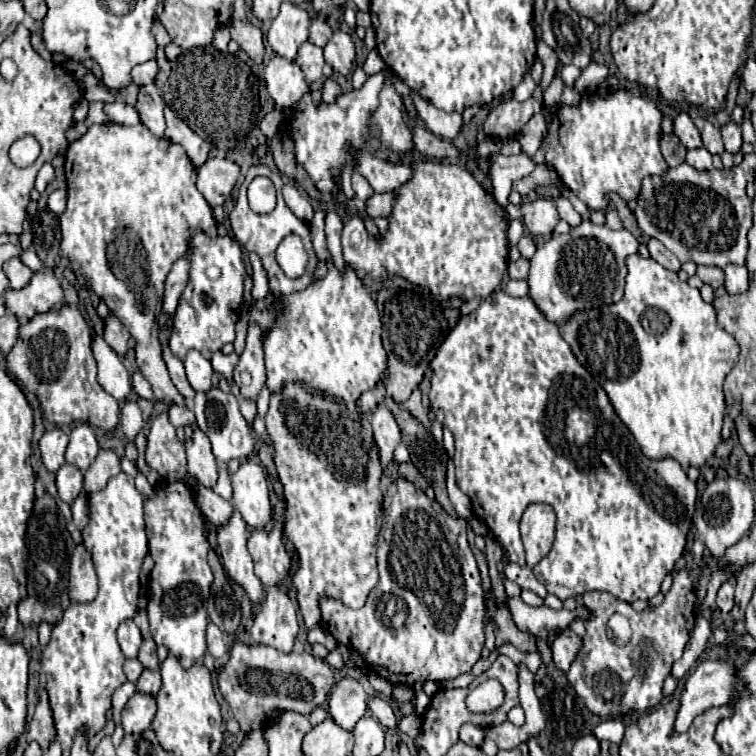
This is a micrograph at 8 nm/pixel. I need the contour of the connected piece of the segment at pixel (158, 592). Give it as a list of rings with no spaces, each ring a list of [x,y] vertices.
[[[170,482],[170,484],[164,484],[160,486],[158,490],[154,490],[154,494],[150,498],[144,498],[144,520],[146,520],[146,534],[148,534],[148,546],[150,546],[150,556],[154,558],[154,568],[152,568],[152,574],[150,574],[150,590],[148,590],[148,622],[150,622],[150,632],[154,636],[154,642],[156,644],[164,644],[180,662],[184,668],[190,668],[194,666],[206,652],[206,624],[208,624],[208,598],[210,598],[210,588],[212,588],[212,570],[208,566],[208,552],[210,552],[210,544],[208,544],[208,538],[206,538],[206,524],[208,524],[208,518],[202,514],[202,510],[198,508],[196,504],[196,496],[192,492],[190,486],[186,486],[184,482]]]

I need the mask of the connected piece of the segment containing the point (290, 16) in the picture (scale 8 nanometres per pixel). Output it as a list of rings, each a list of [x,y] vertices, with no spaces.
[[[284,2],[280,6],[280,14],[274,18],[268,30],[266,40],[276,54],[294,60],[300,46],[308,40],[308,28],[310,28],[308,12],[292,2]]]

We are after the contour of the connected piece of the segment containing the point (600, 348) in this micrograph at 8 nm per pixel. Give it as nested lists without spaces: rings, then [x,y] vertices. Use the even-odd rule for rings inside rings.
[[[640,254],[628,256],[626,266],[628,278],[624,298],[612,304],[606,312],[600,312],[598,332],[596,312],[592,314],[586,310],[562,324],[560,334],[572,346],[586,370],[602,384],[616,414],[628,426],[644,456],[652,460],[674,458],[684,470],[688,470],[688,466],[702,468],[722,442],[720,432],[726,410],[722,384],[738,358],[736,340],[726,330],[720,330],[716,310],[702,300],[700,290],[680,282],[676,272],[666,270],[654,260],[646,260]]]

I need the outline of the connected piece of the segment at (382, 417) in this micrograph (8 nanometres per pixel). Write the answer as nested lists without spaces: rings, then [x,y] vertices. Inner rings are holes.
[[[380,404],[378,410],[372,414],[372,428],[374,428],[376,444],[380,446],[382,466],[388,466],[394,460],[394,450],[402,442],[402,438],[396,418],[386,404]]]

